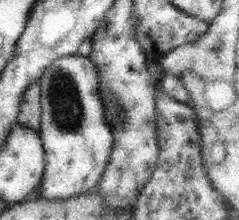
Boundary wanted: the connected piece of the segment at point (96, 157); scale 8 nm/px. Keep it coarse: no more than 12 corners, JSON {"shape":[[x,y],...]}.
{"shape":[[89,57],[38,81],[38,199],[97,187],[114,146]]}

